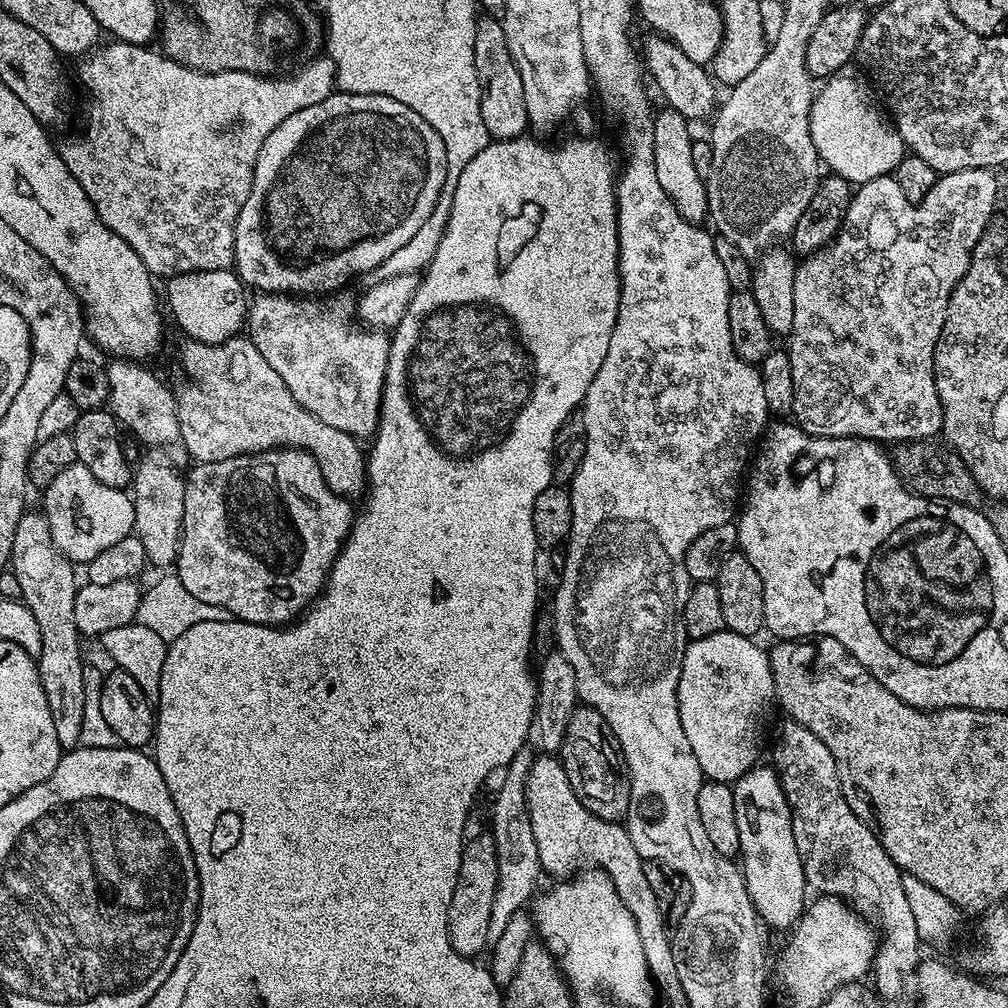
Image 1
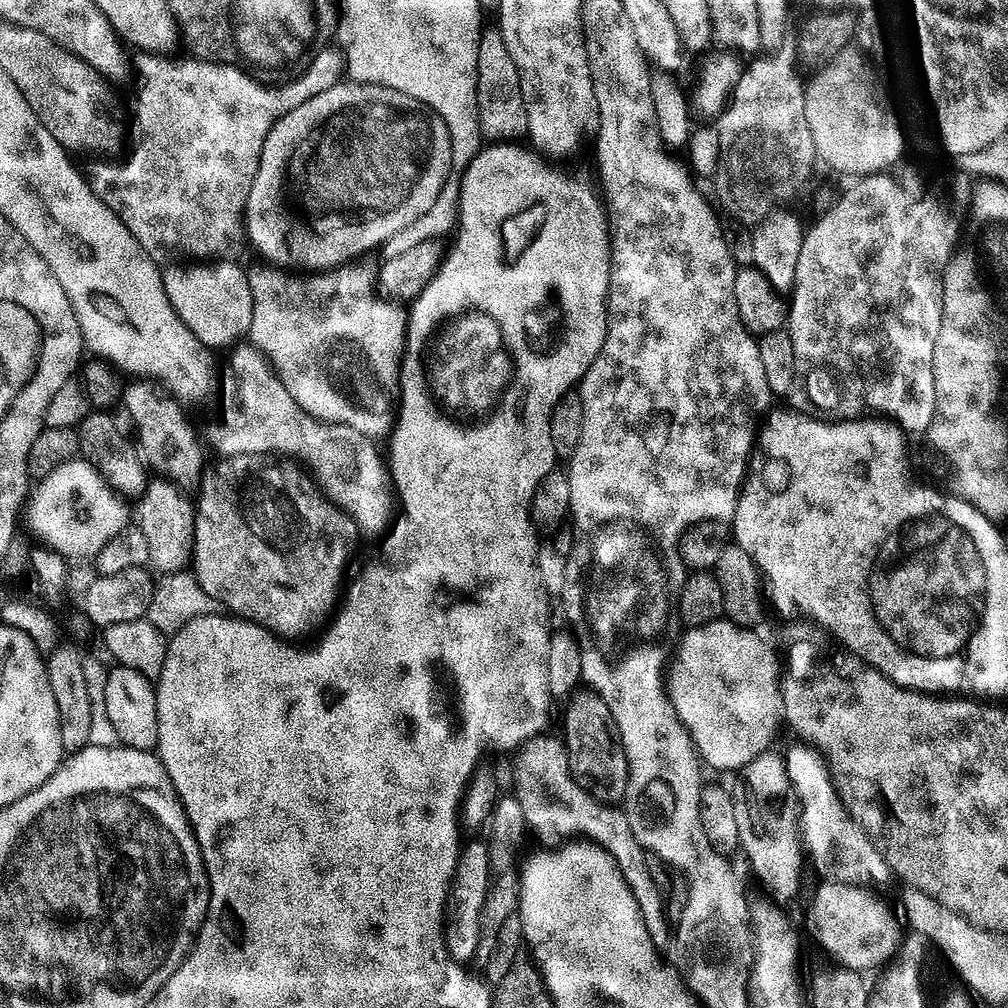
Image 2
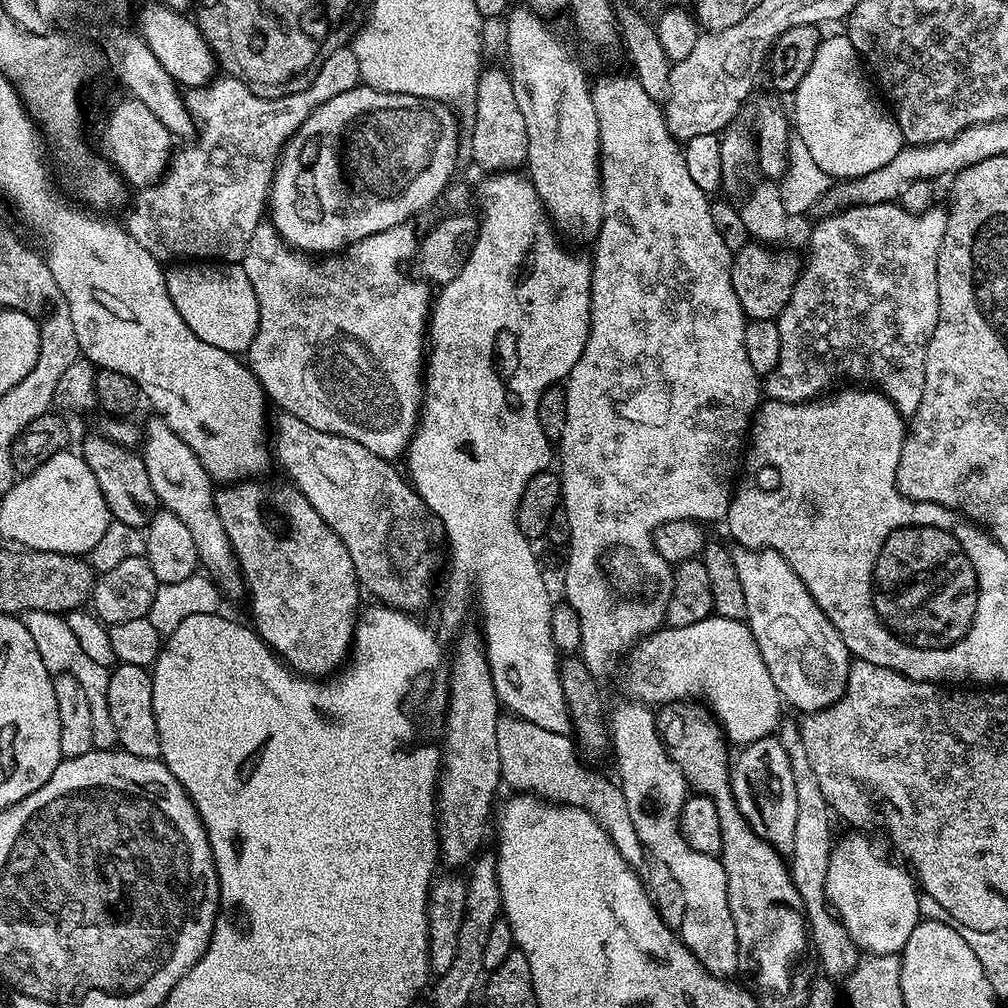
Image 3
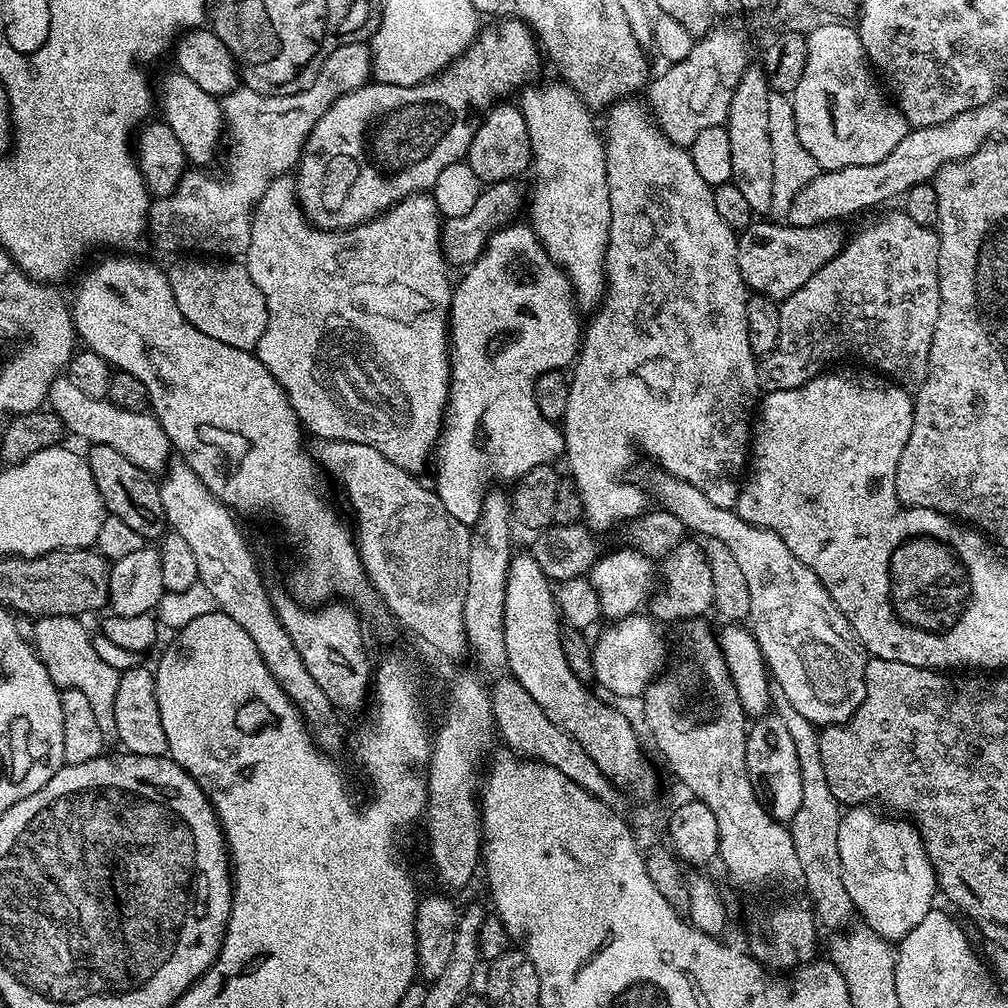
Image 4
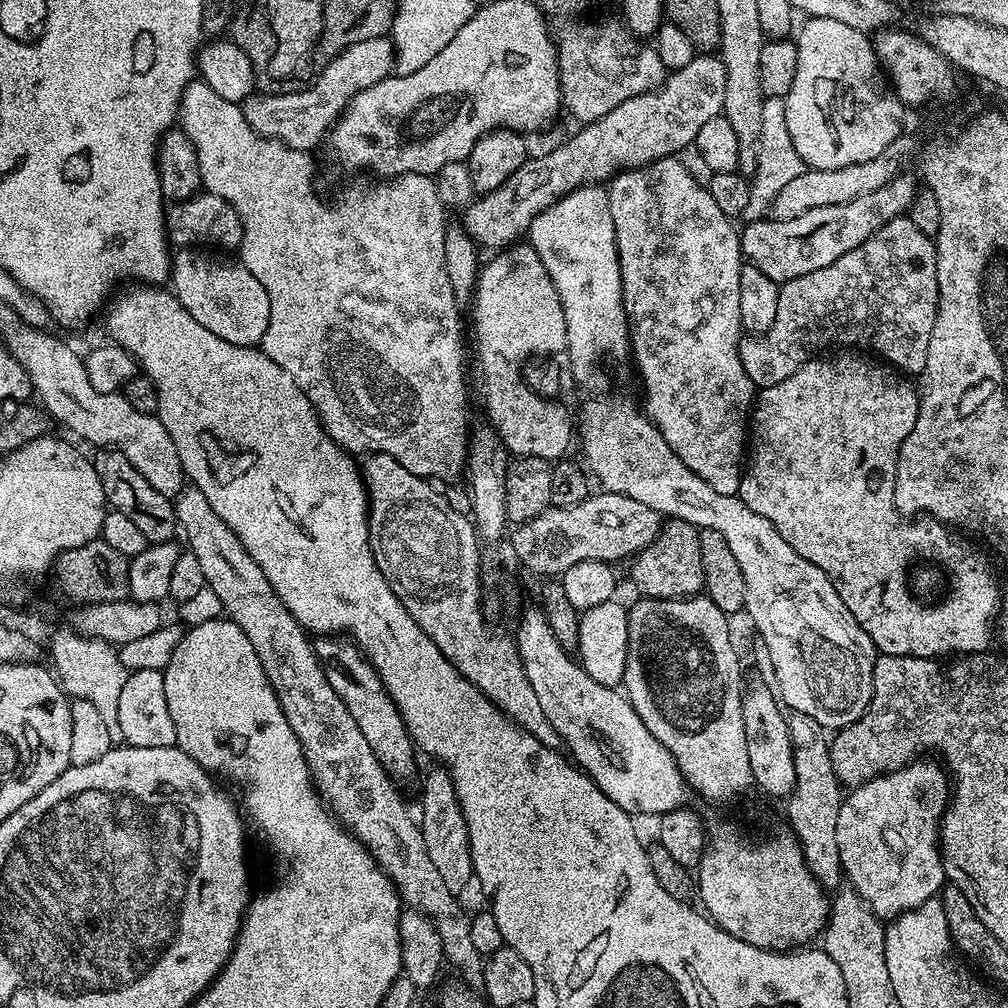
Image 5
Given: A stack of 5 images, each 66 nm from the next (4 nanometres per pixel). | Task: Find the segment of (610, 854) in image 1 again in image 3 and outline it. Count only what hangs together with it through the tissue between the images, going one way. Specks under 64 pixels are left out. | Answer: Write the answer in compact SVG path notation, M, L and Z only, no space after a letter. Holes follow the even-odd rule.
M511 714L501 715L497 719L496 733L500 774L507 787L509 784L517 793L531 794L539 796L541 800L586 810L607 830L614 846L618 846L618 852L622 858L626 858L629 866L637 870L645 867L646 849L638 838L638 830L634 830L624 791L620 789L619 783L612 781L611 784L602 773L583 764L585 761L571 735L542 730L534 722L526 722L522 717Z

